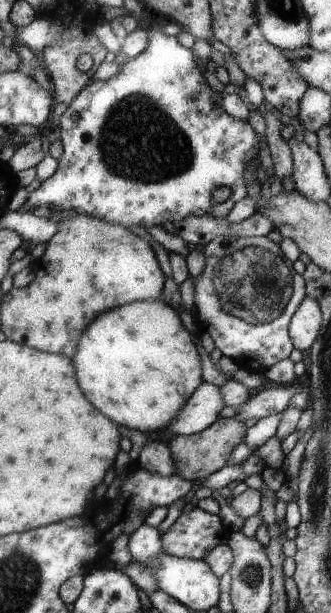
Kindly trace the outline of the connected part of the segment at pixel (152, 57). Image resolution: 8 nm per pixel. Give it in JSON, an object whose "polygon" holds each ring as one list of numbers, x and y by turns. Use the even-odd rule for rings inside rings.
{"polygon":[[160,28,148,30,150,35,149,46,144,52,141,52,135,59,129,59,128,62,121,65,121,72,118,76,106,81,93,81,89,82,89,86,86,86,81,90,80,95,73,100,73,103,68,106,65,113,61,115,61,141,63,142,63,155,58,160,59,167,55,174,45,180,39,186,38,190,31,193,27,201,19,209,20,212,29,212,34,207,48,206,55,204,61,208,62,211,76,208,83,214,93,217,99,217,108,221,109,223,119,224,125,227,133,226,134,224,149,228,150,226,160,225,168,220,171,223,182,220,190,215,201,216,210,213,215,217,231,217,233,209,240,203,242,199,245,199,245,182,243,182,243,170,245,170,245,160,250,161,250,165,253,166,257,162,255,154,259,150,259,138,258,134,255,134,255,130,249,126,247,121,238,120,232,118,229,114,226,114,221,108,220,104,215,106,212,102,212,94,210,86,205,84,205,78,201,74,202,70,199,70,199,66,195,64,195,58,193,52,181,46,178,38,175,36,166,36,160,32],[219,187,228,187,231,189,231,197,222,204,211,204,212,192]]}

